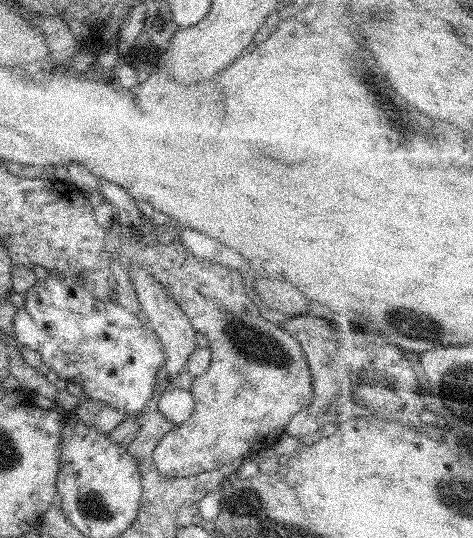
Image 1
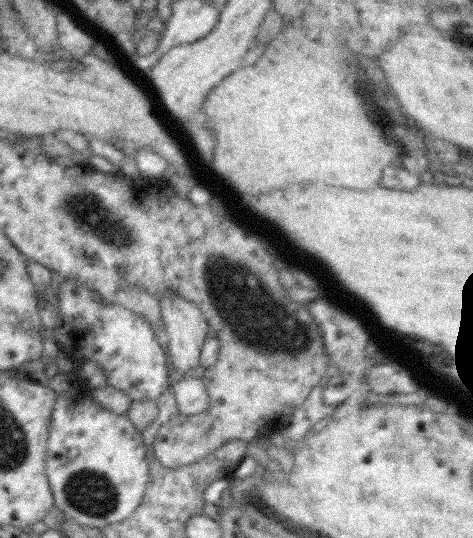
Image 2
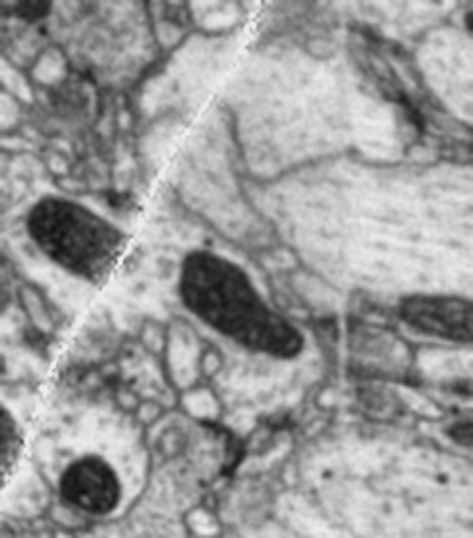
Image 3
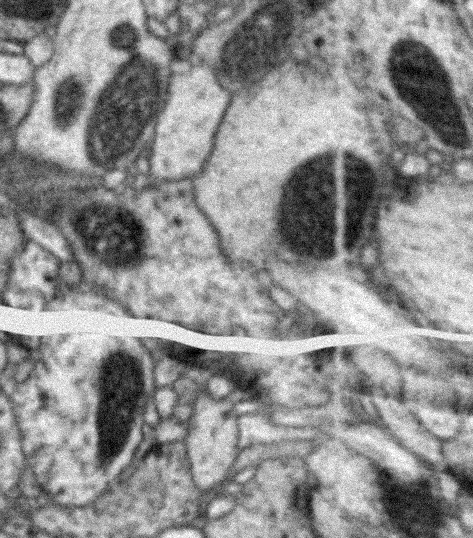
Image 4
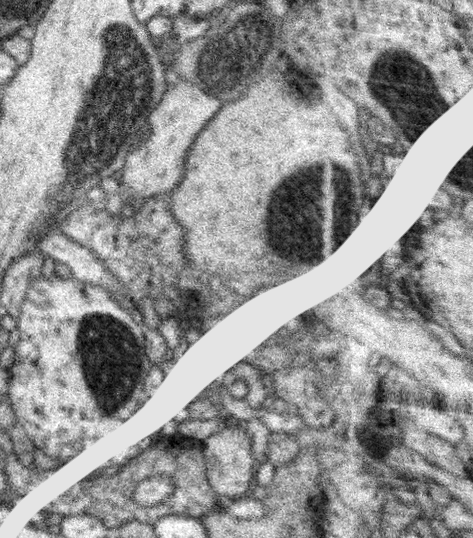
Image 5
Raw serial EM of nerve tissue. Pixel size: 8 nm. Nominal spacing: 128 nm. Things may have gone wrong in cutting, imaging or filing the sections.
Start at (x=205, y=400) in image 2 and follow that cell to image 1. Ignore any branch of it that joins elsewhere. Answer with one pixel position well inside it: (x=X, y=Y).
(x=177, y=405)

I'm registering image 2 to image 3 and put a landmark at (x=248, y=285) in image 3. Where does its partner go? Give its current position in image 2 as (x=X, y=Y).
(x=265, y=270)

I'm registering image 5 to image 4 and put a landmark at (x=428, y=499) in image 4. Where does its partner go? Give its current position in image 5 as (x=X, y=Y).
(x=438, y=495)

